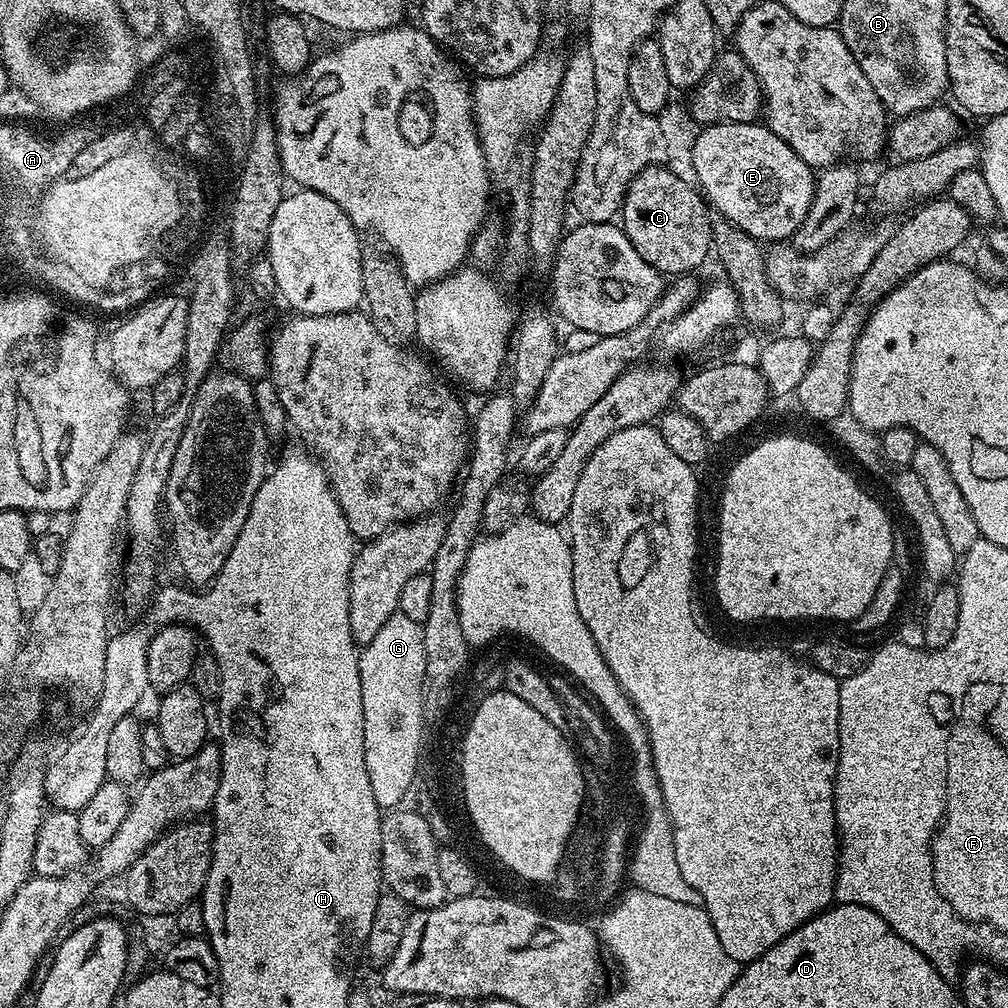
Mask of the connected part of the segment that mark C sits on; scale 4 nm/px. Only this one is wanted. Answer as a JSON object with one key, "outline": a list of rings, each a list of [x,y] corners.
{"outline":[[[653,166],[639,172],[624,195],[622,227],[628,241],[647,264],[672,278],[695,273],[713,251],[709,205],[689,184],[668,166]]]}

